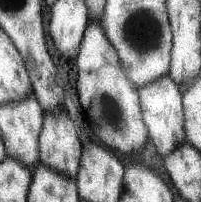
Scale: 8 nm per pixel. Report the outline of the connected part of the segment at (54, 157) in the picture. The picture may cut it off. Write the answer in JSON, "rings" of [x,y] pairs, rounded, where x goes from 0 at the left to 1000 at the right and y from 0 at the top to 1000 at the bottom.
{"rings":[[[338,540],[214,559],[189,663],[194,807],[373,891],[408,718],[373,663],[363,589],[343,589]]]}

